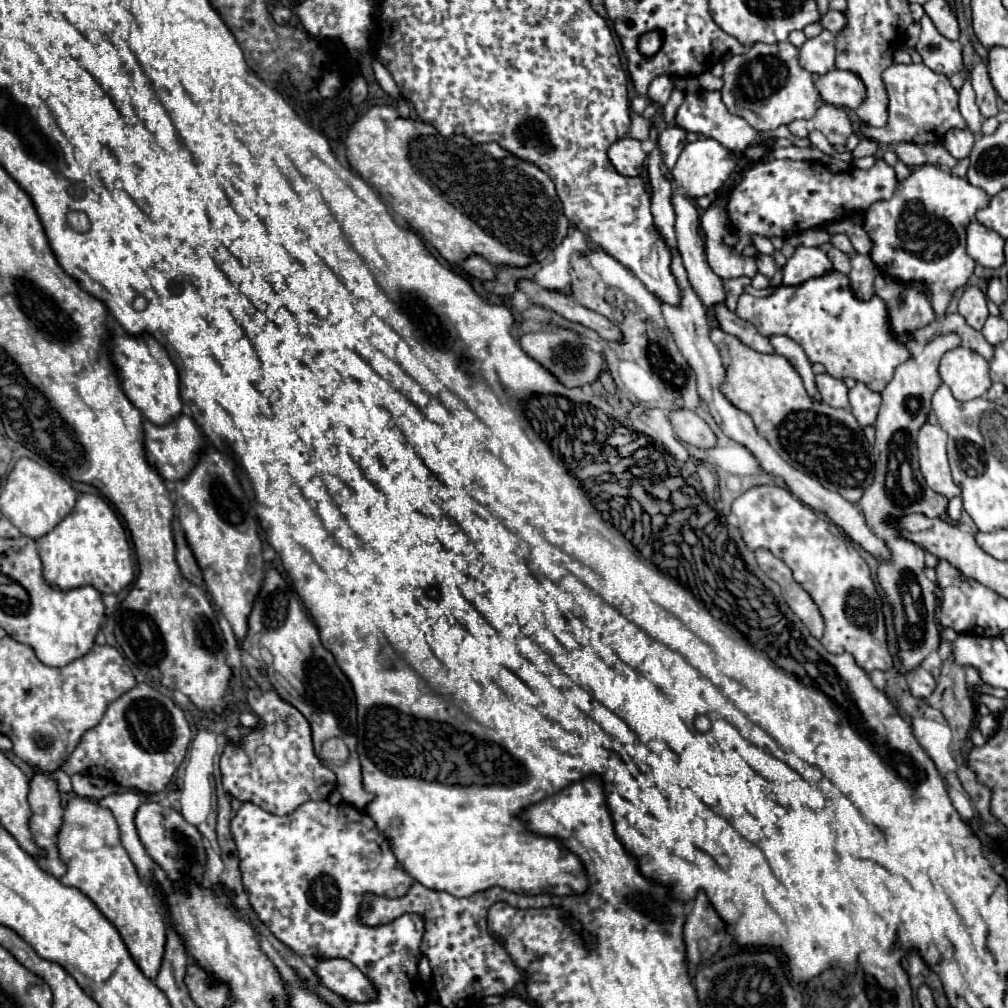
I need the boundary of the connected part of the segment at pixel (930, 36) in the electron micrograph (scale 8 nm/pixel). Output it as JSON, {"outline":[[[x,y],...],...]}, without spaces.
{"outline":[[[930,17],[920,19],[922,31],[916,51],[922,55],[924,65],[934,73],[942,73],[946,77],[962,71],[962,47],[958,41],[950,41],[938,33]]]}

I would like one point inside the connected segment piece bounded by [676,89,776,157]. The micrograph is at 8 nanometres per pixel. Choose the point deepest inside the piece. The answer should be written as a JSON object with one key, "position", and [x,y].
{"position":[702,112]}

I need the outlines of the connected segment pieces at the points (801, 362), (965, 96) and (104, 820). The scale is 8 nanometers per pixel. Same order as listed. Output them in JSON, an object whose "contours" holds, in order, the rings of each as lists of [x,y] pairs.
{"contours":[[[[770,337],[770,343],[776,349],[776,353],[786,357],[788,363],[798,371],[808,395],[814,397],[818,389],[814,385],[814,373],[812,373],[812,367],[810,367],[810,361],[808,361],[804,349],[796,341],[792,341],[788,337]]],[[[964,79],[964,85],[960,89],[960,111],[962,111],[962,117],[966,119],[968,123],[968,129],[978,137],[982,135],[980,133],[980,127],[982,127],[982,115],[974,103],[974,89],[972,89],[972,83],[970,79]]],[[[72,797],[64,807],[62,827],[58,831],[58,853],[68,867],[60,881],[92,899],[100,913],[118,929],[140,971],[154,979],[166,945],[166,923],[162,921],[162,913],[158,913],[158,905],[154,905],[154,893],[142,885],[130,855],[120,843],[118,825],[110,809],[84,797]]]]}

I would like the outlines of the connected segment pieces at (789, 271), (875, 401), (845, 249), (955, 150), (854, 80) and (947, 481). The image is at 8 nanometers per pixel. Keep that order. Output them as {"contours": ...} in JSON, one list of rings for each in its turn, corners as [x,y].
{"contours":[[[[796,245],[794,255],[784,265],[784,285],[800,285],[810,277],[820,277],[832,269],[830,259],[818,247]]],[[[856,383],[850,391],[848,391],[848,401],[850,401],[850,411],[852,415],[858,419],[860,427],[868,427],[874,425],[882,397],[878,391],[872,391],[866,383]]],[[[832,235],[832,237],[830,237],[830,243],[832,243],[836,249],[840,249],[842,253],[846,253],[848,257],[852,257],[852,255],[856,253],[856,249],[852,247],[852,243],[850,243],[850,239],[848,239],[846,235]]],[[[952,129],[942,139],[942,145],[948,149],[948,153],[956,159],[964,159],[970,155],[974,145],[974,135],[968,129]]],[[[832,69],[826,75],[820,75],[814,85],[822,99],[836,107],[856,109],[862,103],[862,97],[866,97],[866,89],[862,89],[858,75],[846,73],[842,69]]],[[[926,423],[920,429],[918,435],[918,461],[920,471],[936,493],[944,497],[956,497],[960,495],[958,485],[954,485],[950,467],[948,467],[948,455],[946,455],[946,433],[938,425]]]]}

